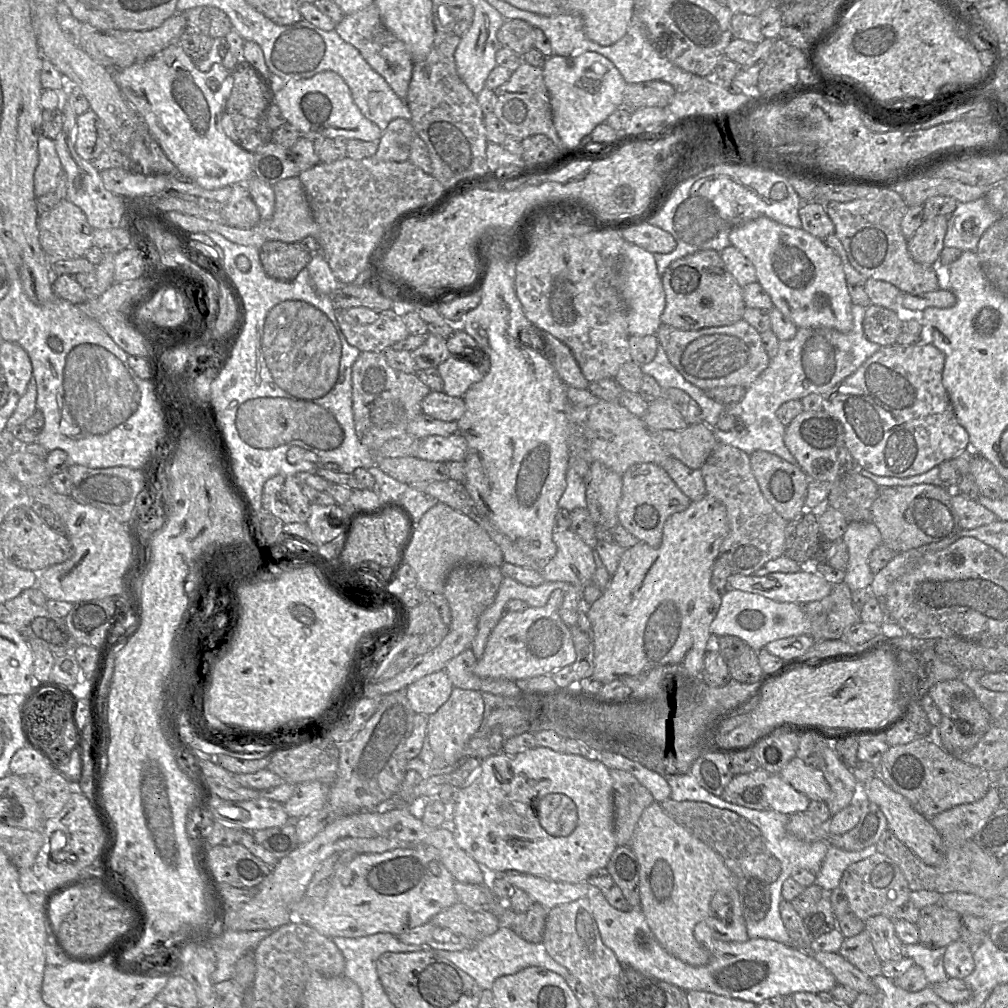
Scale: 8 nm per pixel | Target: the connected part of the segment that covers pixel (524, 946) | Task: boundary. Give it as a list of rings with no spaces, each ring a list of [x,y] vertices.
[[[505,926],[491,935],[479,936],[472,947],[461,951],[433,950],[438,956],[452,962],[458,968],[470,975],[482,989],[491,990],[497,977],[514,974],[523,968],[537,966],[546,968],[562,978],[570,975],[568,970],[552,959],[541,942],[531,943],[520,938]]]

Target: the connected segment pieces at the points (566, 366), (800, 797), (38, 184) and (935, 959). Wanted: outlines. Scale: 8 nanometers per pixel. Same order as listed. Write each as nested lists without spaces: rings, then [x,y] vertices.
[[[542,332],[545,351],[561,380],[570,387],[588,389],[585,379],[570,348],[548,332]]]
[[[771,774],[765,782],[765,797],[771,809],[787,815],[806,812],[811,801],[780,774]]]
[[[40,135],[38,138],[38,165],[34,172],[36,198],[54,189],[63,177],[63,168],[55,149],[55,141]]]
[[[921,943],[904,945],[904,956],[911,958],[914,964],[921,967],[924,971],[929,986],[948,979],[943,965],[945,948],[929,949]]]

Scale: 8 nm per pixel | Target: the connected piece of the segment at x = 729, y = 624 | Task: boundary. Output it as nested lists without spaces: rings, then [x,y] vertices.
[[[726,589],[721,593],[721,604],[709,629],[712,637],[736,636],[753,650],[759,651],[771,641],[809,634],[810,622],[800,604],[777,602],[760,594]]]

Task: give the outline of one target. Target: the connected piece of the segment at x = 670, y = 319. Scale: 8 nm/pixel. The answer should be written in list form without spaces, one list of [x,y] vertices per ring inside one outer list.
[[[703,250],[675,260],[661,275],[661,281],[665,293],[662,324],[691,331],[728,326],[743,319],[746,308],[743,288],[714,250]]]

